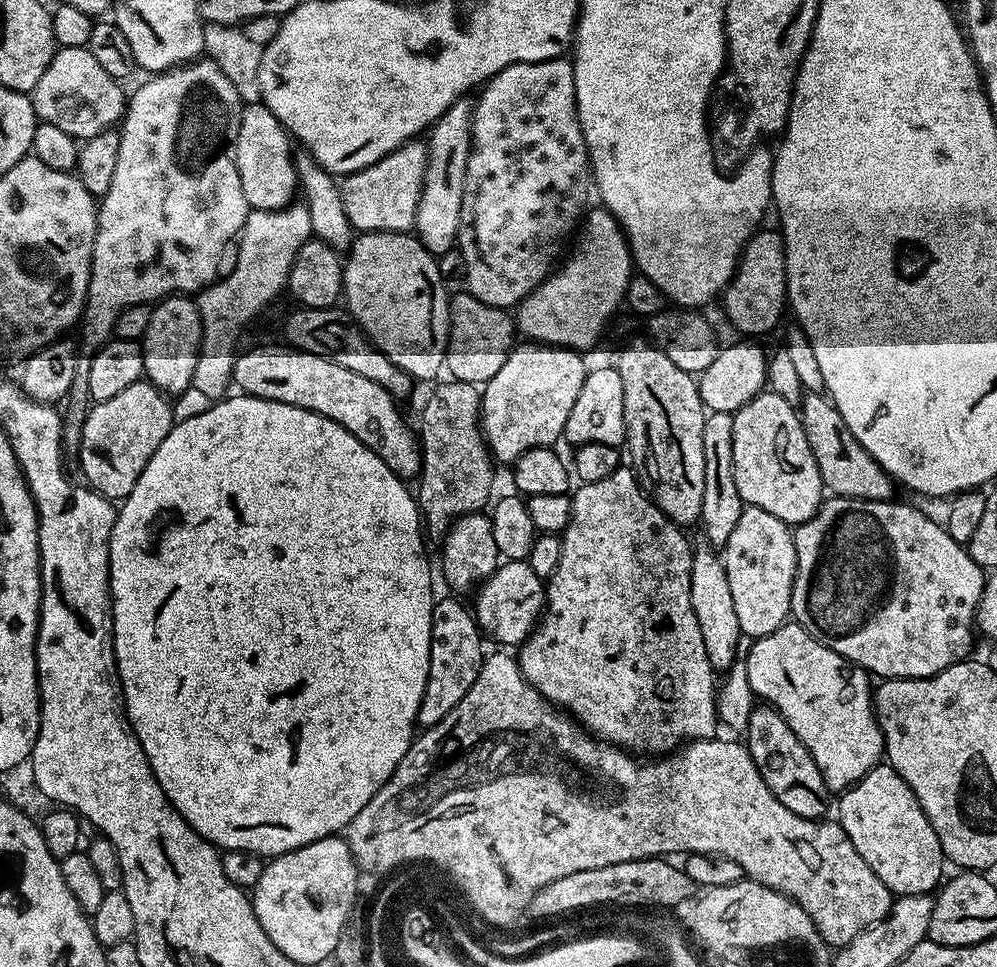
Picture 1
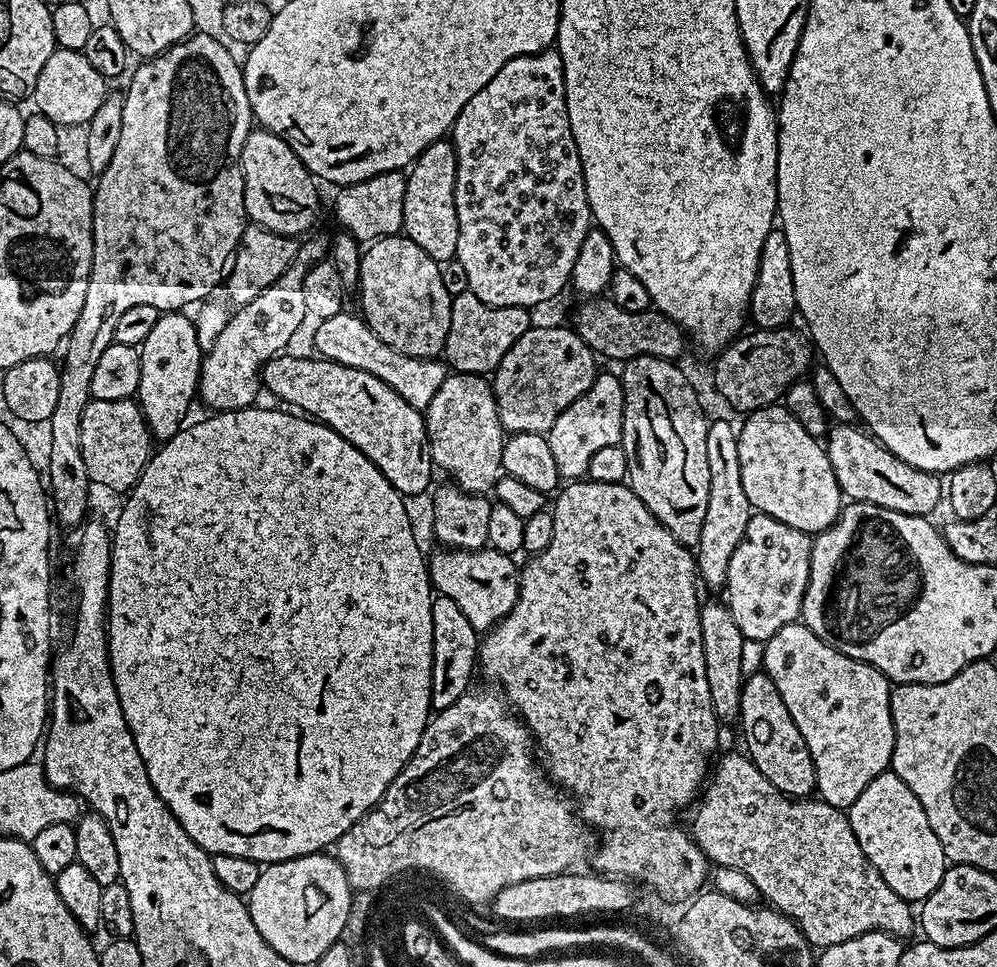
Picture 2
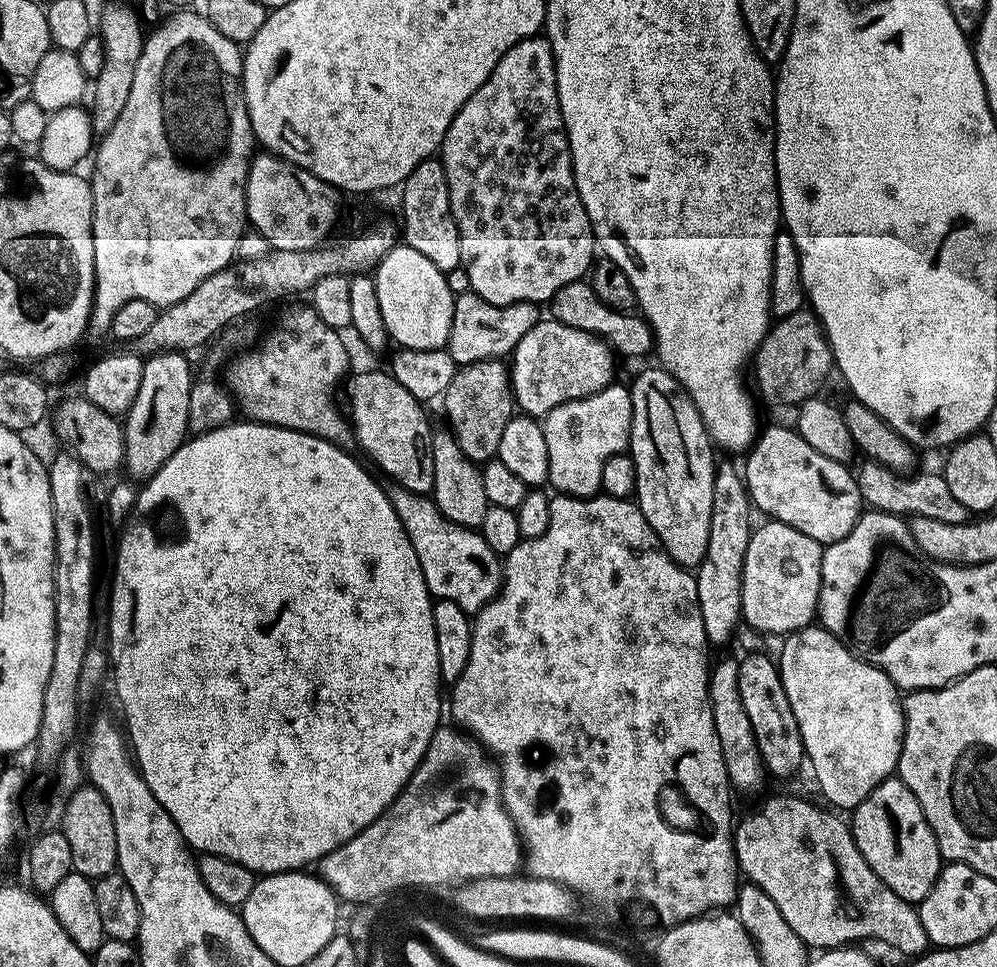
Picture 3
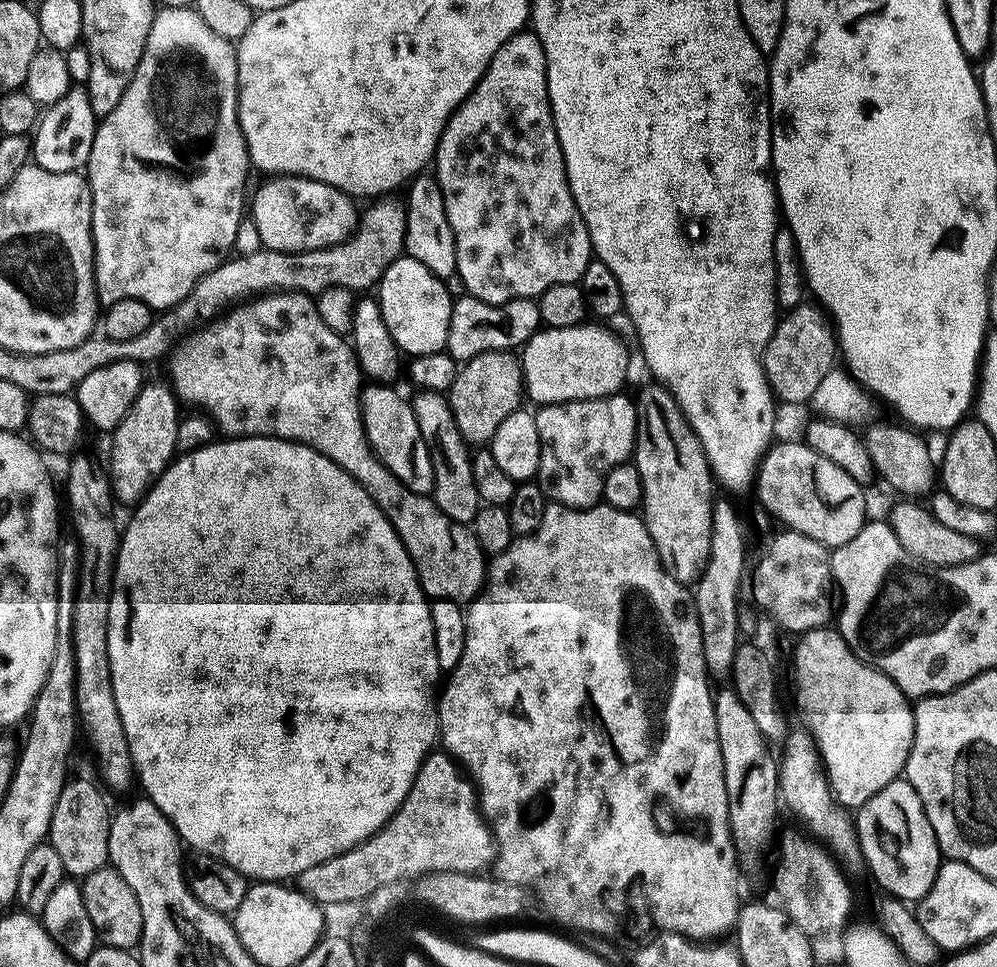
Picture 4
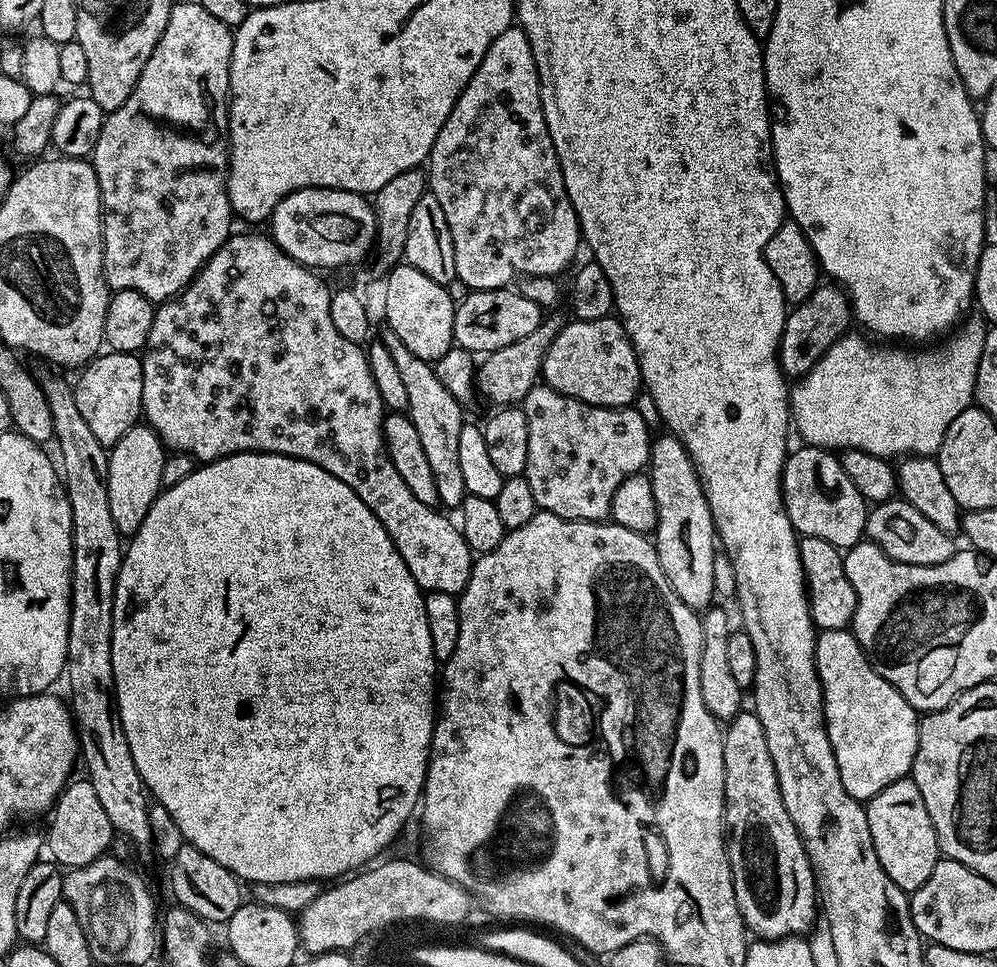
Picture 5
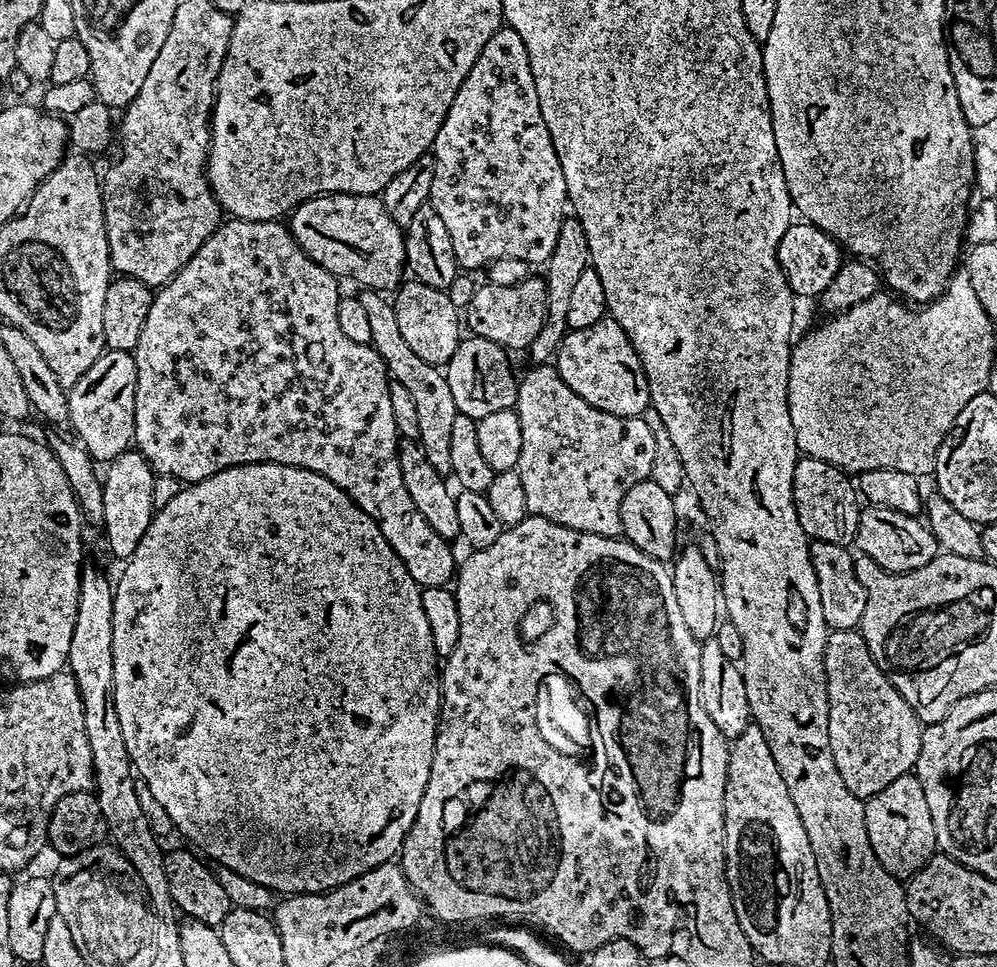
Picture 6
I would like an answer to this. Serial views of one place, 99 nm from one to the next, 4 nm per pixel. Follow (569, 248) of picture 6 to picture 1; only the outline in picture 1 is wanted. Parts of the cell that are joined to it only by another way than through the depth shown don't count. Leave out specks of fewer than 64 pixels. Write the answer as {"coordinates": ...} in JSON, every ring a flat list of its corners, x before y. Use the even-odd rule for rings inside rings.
{"coordinates":[[451,378,445,379,445,384,440,384,428,396,428,401,424,404,424,409,420,412,420,432,418,428,418,443,420,446,420,471,418,473,418,481,420,480,420,492,418,491,418,507,422,517,423,527,426,529,429,537,443,537,448,531,448,527,452,525,452,521,458,519,459,516,464,516,466,513,479,512,487,509,490,504,488,495,492,492,492,468,494,469,494,461,492,453,488,450,488,445,484,443,484,433,480,431,480,397,481,389,475,384,467,384,461,380]]}

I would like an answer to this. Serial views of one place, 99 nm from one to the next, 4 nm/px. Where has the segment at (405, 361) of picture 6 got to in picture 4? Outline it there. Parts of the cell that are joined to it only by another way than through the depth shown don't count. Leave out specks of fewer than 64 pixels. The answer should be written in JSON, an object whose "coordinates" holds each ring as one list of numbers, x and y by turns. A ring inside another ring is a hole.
{"coordinates":[[427,390,417,391,416,394,416,397,411,397,410,403,414,410,414,418,418,418,418,430,422,430,422,438,426,438,434,470,434,486,430,495,436,505,454,522,471,525,472,519,482,507,478,486,474,486,472,452,458,430,458,422,454,422,447,395]]}

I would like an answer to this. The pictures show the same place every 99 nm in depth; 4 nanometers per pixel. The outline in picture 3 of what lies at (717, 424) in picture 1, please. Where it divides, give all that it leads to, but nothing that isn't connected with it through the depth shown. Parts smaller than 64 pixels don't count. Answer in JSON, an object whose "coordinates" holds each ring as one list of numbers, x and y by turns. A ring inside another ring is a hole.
{"coordinates":[[721,463,716,470,714,478,714,506,710,514,710,542,706,546,706,554,702,562,695,569,696,589,698,590,698,606,702,610,702,626,706,630,706,638,709,645,716,646,731,638,736,632,736,623,741,623,740,602,742,598,742,582,740,575,744,569,746,558,746,546,750,546,750,538,754,531,752,524,752,512,754,505,748,494,748,485,744,477,732,464]]}

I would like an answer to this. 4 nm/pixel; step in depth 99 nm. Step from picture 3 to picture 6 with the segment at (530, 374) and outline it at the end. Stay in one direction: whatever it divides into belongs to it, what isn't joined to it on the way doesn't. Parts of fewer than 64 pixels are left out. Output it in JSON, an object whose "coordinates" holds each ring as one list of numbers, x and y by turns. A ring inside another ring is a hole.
{"coordinates":[[605,318,594,322,594,326,565,332,560,350,554,357,554,366,570,390,586,398,590,406,606,410,606,414,644,416,649,411,648,383,640,356,626,330,622,330,614,319]]}

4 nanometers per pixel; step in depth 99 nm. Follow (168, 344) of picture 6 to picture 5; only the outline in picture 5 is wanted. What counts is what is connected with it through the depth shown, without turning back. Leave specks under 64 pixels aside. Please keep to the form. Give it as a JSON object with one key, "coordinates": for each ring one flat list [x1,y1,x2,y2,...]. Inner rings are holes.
{"coordinates":[[244,232,241,236,229,235,228,240,220,247,208,261,200,268,192,281,187,284,179,296,163,301,156,308,154,326,150,326,150,338,142,349,142,416,149,428,159,434,161,440,173,453,184,452,196,462,218,460,222,456,232,456,236,452,273,452,283,456,293,456,296,460,305,460,314,466,322,466,334,478,342,478,370,510,386,526,390,538,396,544,396,549,402,554,402,562,410,570,414,582,424,592,445,592,454,597,459,597,464,591,466,582,470,578,474,553,468,547,466,538,459,527,452,524,443,516,443,511,437,510,431,504,418,502,414,494,410,494,410,486,402,482,402,474,394,470,394,462,390,462,388,451,384,445,384,418,386,407,379,396,378,386,371,374,365,349,359,344,350,342,338,334,334,321,330,318,330,298,332,292,322,281,317,273,304,264,290,258,276,245,271,235,259,236,256,232]]}

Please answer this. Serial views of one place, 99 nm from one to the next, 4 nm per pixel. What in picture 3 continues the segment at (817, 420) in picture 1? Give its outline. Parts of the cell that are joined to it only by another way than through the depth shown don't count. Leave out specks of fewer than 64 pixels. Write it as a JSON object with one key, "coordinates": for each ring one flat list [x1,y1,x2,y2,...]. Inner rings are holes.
{"coordinates":[[864,462,860,473,855,473,857,487,860,488,860,499,869,509,877,512,890,512,893,516,911,518,934,518,938,522,963,524,969,519,970,514,954,494,950,494,950,486,946,486,943,475,924,472,921,476,916,474,901,474,892,472,882,464]]}

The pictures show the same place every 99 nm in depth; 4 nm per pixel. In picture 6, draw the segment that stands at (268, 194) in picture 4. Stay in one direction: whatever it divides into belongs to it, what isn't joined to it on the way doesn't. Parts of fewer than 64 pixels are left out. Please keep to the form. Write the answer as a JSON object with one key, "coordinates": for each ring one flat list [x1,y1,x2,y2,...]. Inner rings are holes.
{"coordinates":[[334,192,315,196,299,204,290,213,290,227,292,237,296,239,300,249,337,278,345,276,348,280,357,280,358,283,364,284,360,286,365,289,381,294,391,293,405,279,404,233,401,225,396,224,394,218,390,218,379,195,355,196,345,192]]}

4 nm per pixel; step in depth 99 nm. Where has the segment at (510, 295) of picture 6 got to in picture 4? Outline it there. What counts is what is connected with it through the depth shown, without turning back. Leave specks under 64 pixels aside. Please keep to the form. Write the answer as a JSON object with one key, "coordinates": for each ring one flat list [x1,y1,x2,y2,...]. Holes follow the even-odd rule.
{"coordinates":[[470,295,461,296,452,306,446,351,453,360,463,362,483,352,516,350,527,344,541,324,540,306,535,299,491,304]]}

